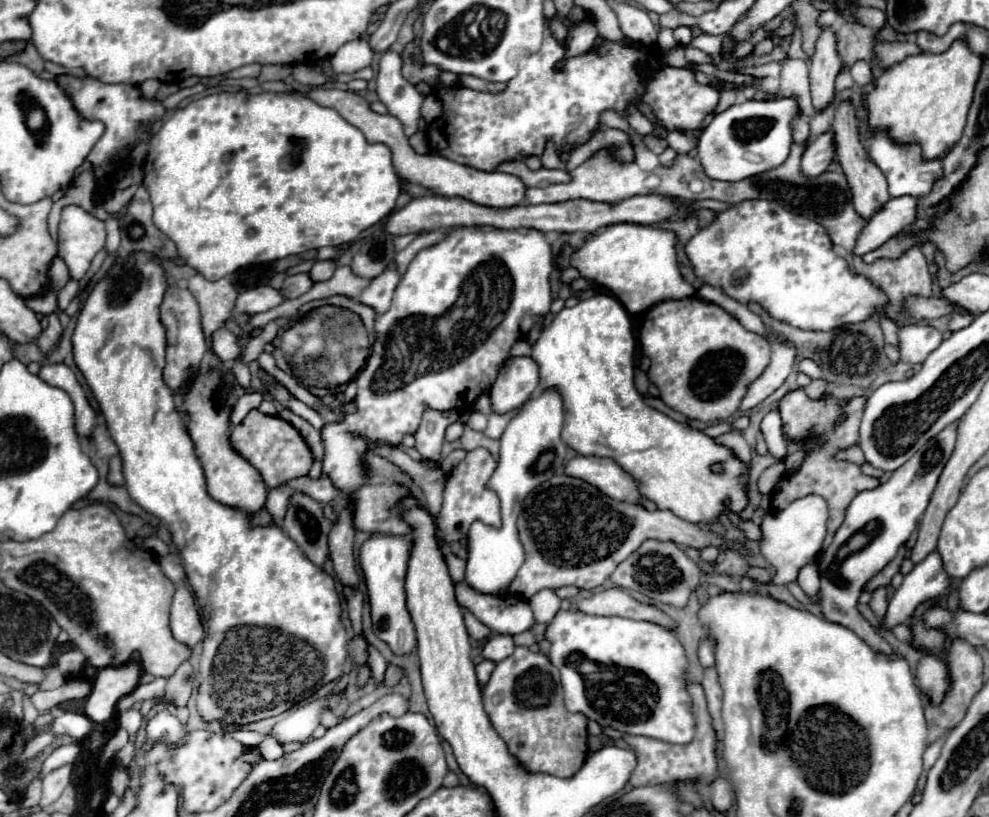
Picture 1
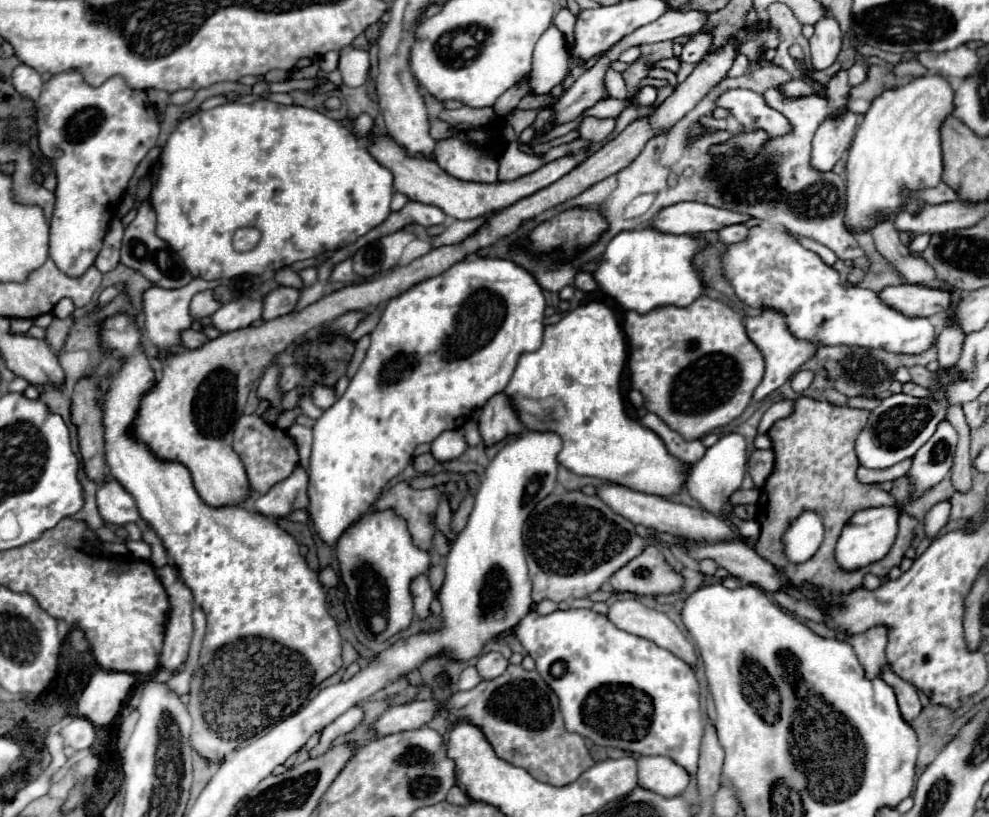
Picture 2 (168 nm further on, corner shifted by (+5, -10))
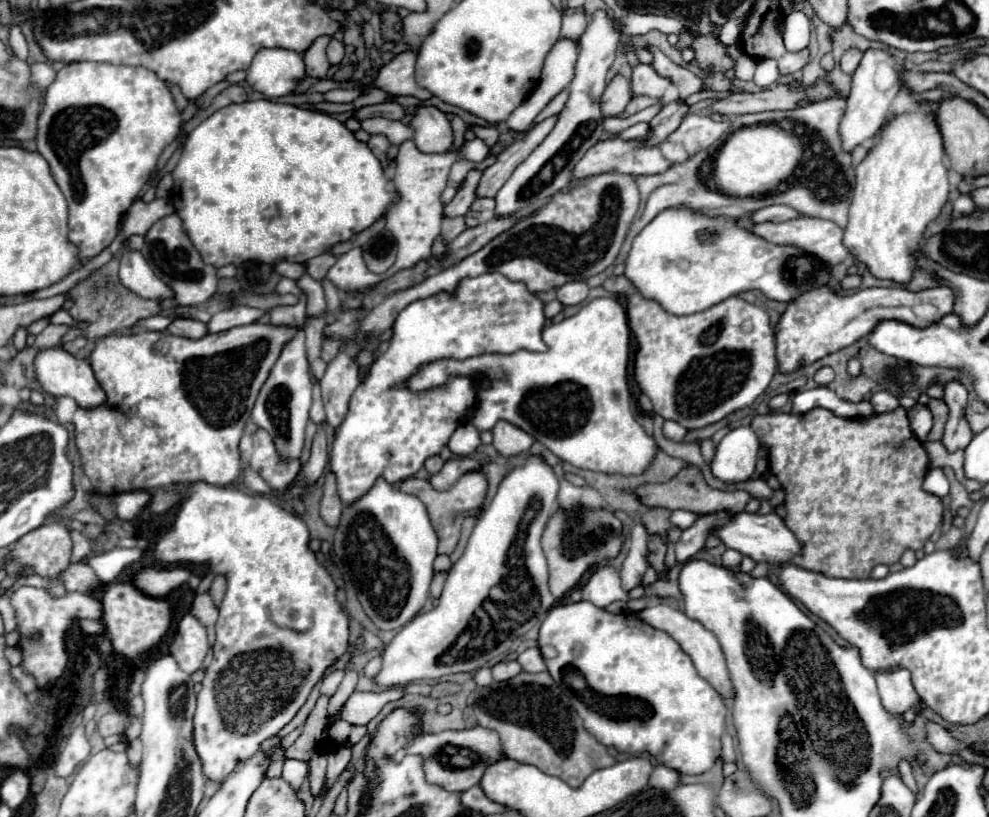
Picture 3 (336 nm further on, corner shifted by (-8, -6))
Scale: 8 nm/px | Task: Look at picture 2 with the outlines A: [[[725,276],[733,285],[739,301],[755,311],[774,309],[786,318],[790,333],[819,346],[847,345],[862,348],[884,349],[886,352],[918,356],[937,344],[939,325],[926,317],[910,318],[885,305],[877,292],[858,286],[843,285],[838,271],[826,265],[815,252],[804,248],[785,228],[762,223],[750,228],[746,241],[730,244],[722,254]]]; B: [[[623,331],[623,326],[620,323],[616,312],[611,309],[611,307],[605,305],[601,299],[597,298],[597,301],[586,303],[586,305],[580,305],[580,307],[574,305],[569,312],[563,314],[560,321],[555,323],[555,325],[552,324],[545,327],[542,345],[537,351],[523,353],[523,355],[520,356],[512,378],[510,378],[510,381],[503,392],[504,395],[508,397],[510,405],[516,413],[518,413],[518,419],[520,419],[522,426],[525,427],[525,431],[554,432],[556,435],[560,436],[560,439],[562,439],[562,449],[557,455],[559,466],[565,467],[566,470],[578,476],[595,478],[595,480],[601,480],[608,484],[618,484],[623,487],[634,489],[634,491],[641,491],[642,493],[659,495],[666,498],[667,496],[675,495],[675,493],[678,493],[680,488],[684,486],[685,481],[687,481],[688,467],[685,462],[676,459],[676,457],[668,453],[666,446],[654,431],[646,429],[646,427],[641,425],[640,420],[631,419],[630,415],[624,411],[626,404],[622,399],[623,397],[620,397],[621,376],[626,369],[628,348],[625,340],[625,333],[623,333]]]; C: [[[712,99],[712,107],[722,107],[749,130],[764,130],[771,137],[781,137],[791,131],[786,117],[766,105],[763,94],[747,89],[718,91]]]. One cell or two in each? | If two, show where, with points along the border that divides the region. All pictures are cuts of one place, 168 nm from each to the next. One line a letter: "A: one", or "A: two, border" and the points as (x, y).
A: one
B: one
C: one

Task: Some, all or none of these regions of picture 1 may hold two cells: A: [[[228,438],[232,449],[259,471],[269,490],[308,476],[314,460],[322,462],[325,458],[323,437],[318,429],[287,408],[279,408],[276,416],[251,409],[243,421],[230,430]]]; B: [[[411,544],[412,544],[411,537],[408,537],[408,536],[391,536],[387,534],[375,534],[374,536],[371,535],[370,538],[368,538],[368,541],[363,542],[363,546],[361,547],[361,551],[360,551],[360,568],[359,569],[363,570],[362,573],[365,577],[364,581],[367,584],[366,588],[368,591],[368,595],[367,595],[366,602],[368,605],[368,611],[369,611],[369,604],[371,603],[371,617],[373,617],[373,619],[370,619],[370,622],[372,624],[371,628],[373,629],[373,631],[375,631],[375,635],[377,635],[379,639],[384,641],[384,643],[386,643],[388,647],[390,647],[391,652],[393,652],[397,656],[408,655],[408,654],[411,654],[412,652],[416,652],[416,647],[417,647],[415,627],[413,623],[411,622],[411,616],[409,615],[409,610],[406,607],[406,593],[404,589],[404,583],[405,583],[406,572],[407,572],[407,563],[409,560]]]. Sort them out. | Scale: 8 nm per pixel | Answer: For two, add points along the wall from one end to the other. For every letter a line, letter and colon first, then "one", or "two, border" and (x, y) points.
A: two, border (276, 416), (278, 415), (286, 420), (300, 434), (314, 459)
B: one

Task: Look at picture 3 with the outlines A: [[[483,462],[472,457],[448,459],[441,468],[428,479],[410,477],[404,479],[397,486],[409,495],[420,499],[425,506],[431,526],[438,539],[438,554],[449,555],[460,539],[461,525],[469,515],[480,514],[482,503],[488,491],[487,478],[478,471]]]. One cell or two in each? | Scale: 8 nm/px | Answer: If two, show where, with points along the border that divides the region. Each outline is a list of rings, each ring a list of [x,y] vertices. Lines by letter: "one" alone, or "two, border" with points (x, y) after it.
A: two, border (477, 470), (465, 472), (452, 485), (443, 489), (435, 488), (428, 479)

